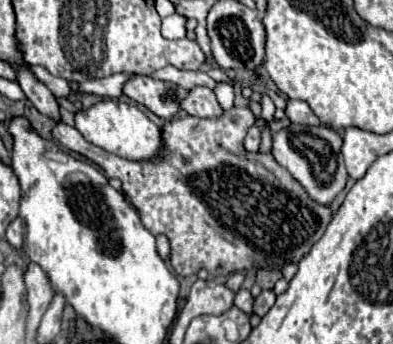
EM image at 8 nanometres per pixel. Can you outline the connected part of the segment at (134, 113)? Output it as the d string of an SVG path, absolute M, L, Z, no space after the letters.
M101 100L89 110L77 112L75 128L83 134L87 142L127 160L147 162L147 160L159 158L163 150L161 130L137 106L125 104L121 100Z

